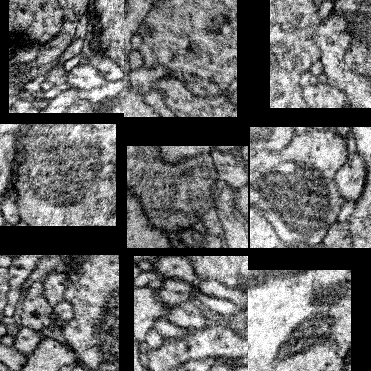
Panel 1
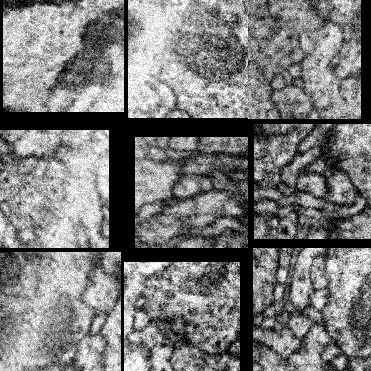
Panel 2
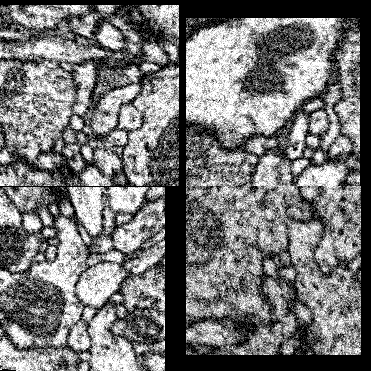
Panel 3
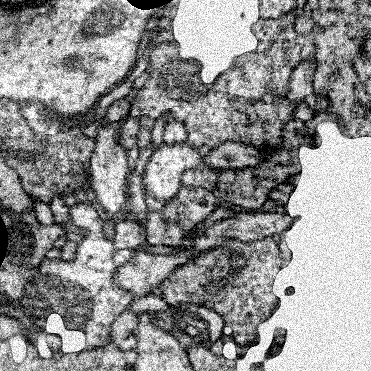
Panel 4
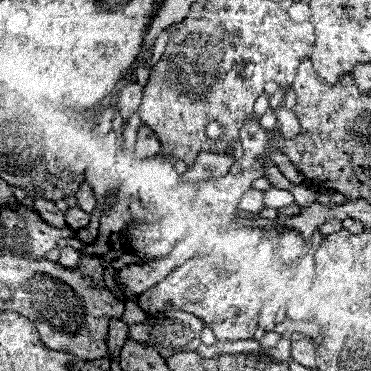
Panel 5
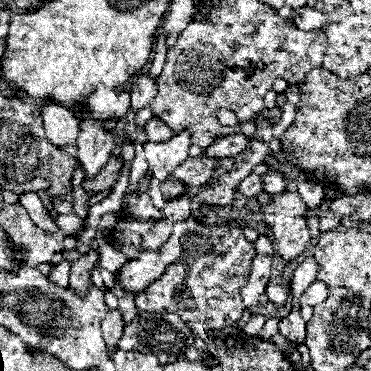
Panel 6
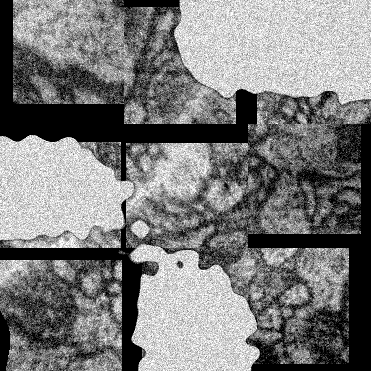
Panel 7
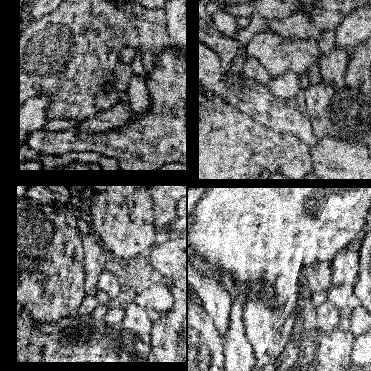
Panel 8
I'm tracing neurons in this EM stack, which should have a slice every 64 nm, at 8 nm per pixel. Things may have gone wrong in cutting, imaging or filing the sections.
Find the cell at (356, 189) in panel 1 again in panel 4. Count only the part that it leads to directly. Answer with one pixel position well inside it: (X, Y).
(147, 270)

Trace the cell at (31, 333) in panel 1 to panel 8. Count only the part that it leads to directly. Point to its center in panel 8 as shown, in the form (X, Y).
(138, 322)

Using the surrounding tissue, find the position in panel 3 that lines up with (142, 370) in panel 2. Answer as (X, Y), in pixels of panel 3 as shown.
(123, 365)

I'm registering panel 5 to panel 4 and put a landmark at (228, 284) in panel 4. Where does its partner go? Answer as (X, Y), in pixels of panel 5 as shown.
(216, 291)

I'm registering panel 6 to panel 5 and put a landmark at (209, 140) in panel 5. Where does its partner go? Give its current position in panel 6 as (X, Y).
(223, 124)

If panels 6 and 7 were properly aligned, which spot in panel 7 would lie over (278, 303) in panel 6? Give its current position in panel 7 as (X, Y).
(259, 299)

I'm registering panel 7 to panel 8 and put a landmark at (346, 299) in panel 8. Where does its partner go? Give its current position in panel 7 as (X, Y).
(149, 148)

